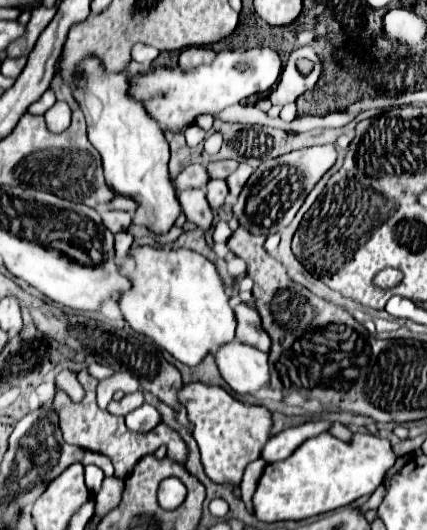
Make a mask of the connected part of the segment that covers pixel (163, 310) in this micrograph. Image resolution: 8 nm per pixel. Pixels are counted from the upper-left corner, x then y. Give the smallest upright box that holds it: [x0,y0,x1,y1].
[119,246,235,368]

